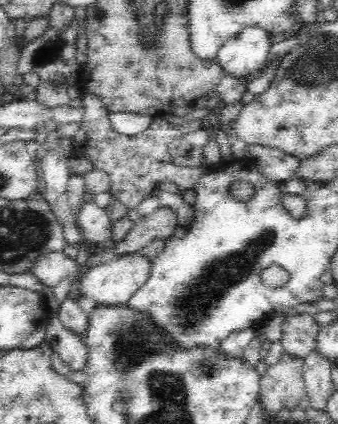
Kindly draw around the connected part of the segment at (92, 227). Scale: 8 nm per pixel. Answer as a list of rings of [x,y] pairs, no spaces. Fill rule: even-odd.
[[[86,203],[77,215],[79,231],[89,243],[97,245],[103,241],[112,241],[114,222],[109,218],[105,208],[95,203]]]

